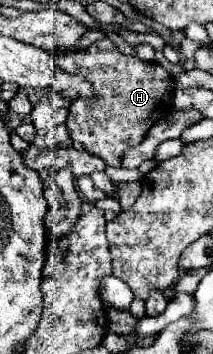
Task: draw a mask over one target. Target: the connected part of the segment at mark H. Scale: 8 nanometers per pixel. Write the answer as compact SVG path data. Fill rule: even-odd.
M107 38L81 50L68 50L61 46L52 54L56 66L85 78L95 90L95 106L85 104L83 98L73 100L69 106L67 130L71 140L79 140L87 152L99 156L107 166L119 166L123 150L137 146L149 128L171 112L175 90L173 78L157 62L143 62L127 56Z

